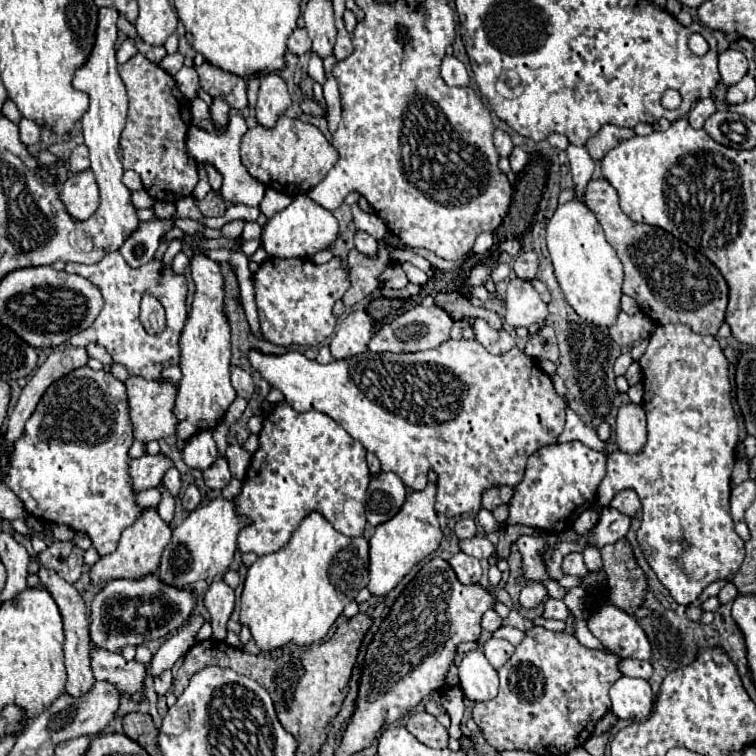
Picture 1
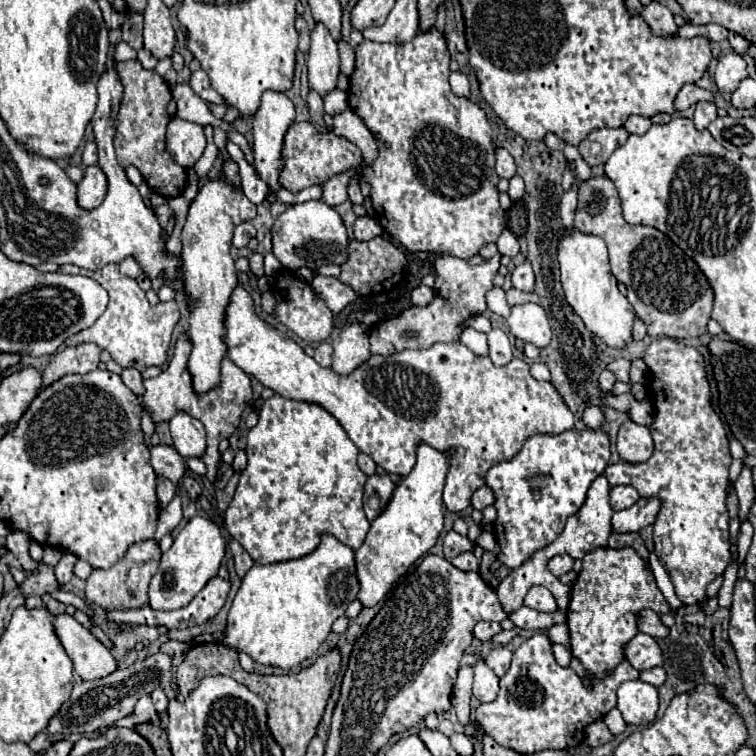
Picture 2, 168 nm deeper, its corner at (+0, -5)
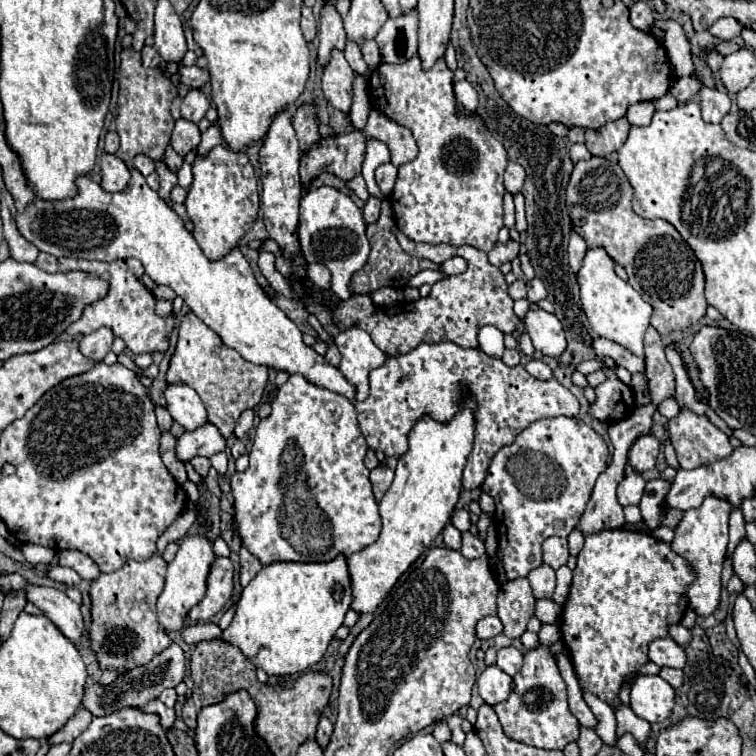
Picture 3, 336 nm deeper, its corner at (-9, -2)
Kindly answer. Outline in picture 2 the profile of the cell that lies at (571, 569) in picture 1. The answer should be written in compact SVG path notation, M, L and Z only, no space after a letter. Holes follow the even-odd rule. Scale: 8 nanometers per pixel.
M563 554L563 556L555 556L555 558L549 560L549 570L559 578L561 574L573 570L573 564L575 564L575 558Z

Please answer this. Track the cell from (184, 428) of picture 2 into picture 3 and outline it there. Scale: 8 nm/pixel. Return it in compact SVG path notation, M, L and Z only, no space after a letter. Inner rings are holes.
M172 383L164 391L166 409L170 411L172 419L178 421L186 431L198 429L206 423L206 409L200 395L184 383Z

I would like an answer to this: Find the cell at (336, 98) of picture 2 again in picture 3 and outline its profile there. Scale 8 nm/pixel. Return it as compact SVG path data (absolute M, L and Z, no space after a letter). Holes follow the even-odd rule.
M370 139L368 141L368 153L366 153L366 159L364 159L364 167L362 167L362 175L366 179L366 185L368 185L368 191L378 197L378 199L384 199L384 195L380 193L376 181L374 181L374 171L378 165L382 163L388 163L390 161L390 151L384 143L376 141L376 139Z

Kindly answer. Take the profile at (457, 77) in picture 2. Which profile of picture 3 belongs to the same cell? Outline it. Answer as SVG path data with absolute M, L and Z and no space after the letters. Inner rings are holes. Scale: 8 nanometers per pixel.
M466 79L458 81L454 85L454 93L456 93L456 101L458 101L458 107L460 107L460 113L474 113L476 111L478 93Z

